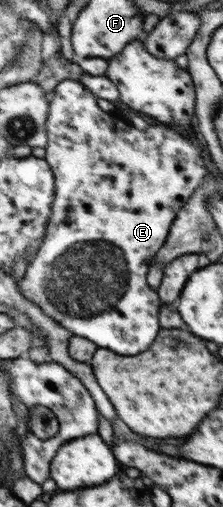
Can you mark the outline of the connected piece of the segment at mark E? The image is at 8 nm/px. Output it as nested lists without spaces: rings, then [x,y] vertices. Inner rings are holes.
[[[63,80],[53,91],[44,156],[54,175],[52,216],[41,248],[16,284],[26,299],[74,335],[116,354],[134,356],[150,348],[160,330],[158,316],[162,302],[146,283],[148,268],[178,211],[207,175],[206,160],[192,136],[170,125],[154,121],[148,128],[136,128],[120,111],[104,112],[97,104],[97,96],[80,81]]]

